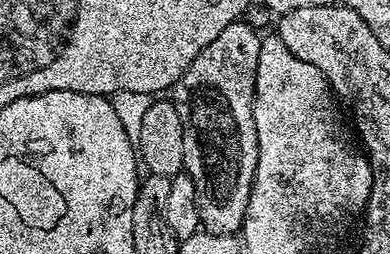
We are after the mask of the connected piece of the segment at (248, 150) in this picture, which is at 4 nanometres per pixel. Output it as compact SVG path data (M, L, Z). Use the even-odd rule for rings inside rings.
M246 20L234 21L217 35L217 39L213 39L213 43L209 43L209 47L201 50L173 86L173 100L183 124L183 167L197 191L200 226L208 233L235 235L243 228L243 216L257 165L255 76L260 40L260 34Z

